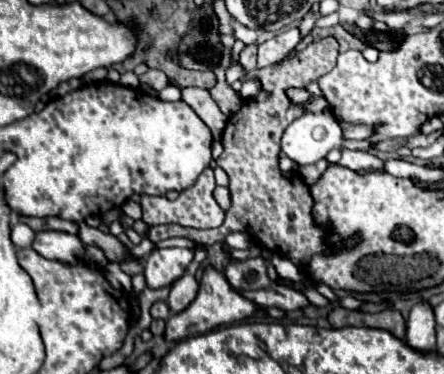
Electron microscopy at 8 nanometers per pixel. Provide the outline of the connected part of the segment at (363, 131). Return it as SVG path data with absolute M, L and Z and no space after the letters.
M341 122L341 126L343 126L343 132L345 132L345 136L347 138L353 138L353 140L365 140L367 136L371 136L371 132L373 132L373 128L369 128L369 126L351 126L351 124L343 124Z

